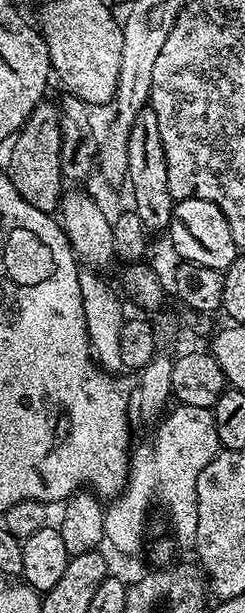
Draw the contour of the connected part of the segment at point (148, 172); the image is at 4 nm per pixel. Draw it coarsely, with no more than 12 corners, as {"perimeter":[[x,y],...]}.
{"perimeter":[[137,112],[126,185],[148,232],[166,231],[169,192],[157,112]]}

